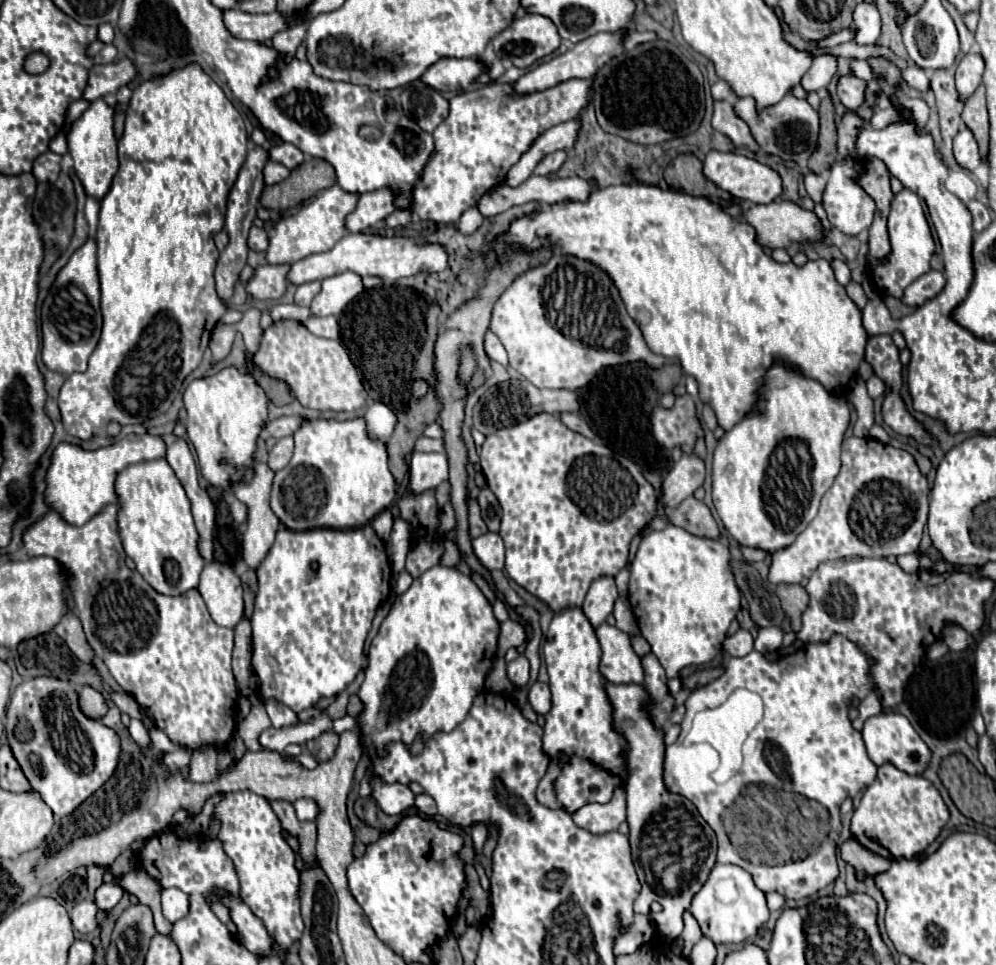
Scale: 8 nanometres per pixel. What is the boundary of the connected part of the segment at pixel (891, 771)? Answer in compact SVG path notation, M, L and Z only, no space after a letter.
M887 763L879 767L877 779L865 789L861 803L851 819L851 835L863 847L867 847L867 839L875 841L879 847L867 849L889 861L913 859L939 837L947 821L949 809L931 781L919 775L907 775Z

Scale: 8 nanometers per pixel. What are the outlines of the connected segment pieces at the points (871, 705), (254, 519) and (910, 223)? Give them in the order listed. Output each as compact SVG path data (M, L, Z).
M871 691L871 693L861 701L861 705L858 707L859 715L857 719L852 722L854 729L861 731L865 719L869 719L869 717L873 717L873 715L879 715L881 711L883 711L881 699L879 699L879 695L877 695L875 691Z
M257 463L255 467L255 477L249 481L249 483L239 483L235 485L235 497L239 501L243 501L247 505L247 529L245 529L245 535L243 535L243 559L249 567L257 569L259 563L265 559L269 547L273 545L273 539L275 539L275 533L279 529L279 519L275 517L275 513L271 511L269 507L269 491L271 491L271 481L273 481L273 471L269 469L269 465L265 463Z
M903 189L901 193L895 195L891 203L887 231L889 231L889 243L891 243L889 259L871 259L867 265L869 267L867 275L873 279L873 285L877 287L881 295L891 295L895 299L901 299L907 285L911 285L917 277L931 271L929 261L931 261L931 255L935 253L935 243L931 237L929 223L925 219L921 201L913 191Z

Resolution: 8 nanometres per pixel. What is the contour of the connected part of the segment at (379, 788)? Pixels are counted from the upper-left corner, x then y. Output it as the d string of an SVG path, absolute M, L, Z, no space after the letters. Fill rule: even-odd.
M373 779L373 797L385 815L405 815L407 811L415 809L415 795L407 785L389 785Z

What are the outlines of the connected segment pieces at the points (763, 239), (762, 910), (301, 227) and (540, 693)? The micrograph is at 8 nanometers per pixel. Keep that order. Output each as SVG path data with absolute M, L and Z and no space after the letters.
M773 201L769 205L753 205L743 213L743 219L751 223L757 231L757 239L763 247L783 247L787 249L793 241L817 241L823 235L823 229L819 225L819 219L815 217L813 211L805 211L803 207L791 203L791 201Z
M717 863L711 871L707 883L693 897L691 913L699 921L705 937L713 939L715 945L737 945L745 943L749 937L769 921L769 907L765 893L753 883L753 877L737 865Z
M339 185L323 189L315 199L307 201L299 213L281 219L275 225L273 235L269 237L269 247L265 251L267 263L271 265L289 263L291 265L311 253L329 251L329 247L333 247L347 233L345 217L353 211L353 207L357 205L357 199L359 199L357 193L347 193Z
M537 681L531 689L529 689L529 701L533 705L533 709L539 713L539 715L545 715L549 709L551 709L551 691L549 691L549 685L547 683L541 683Z

